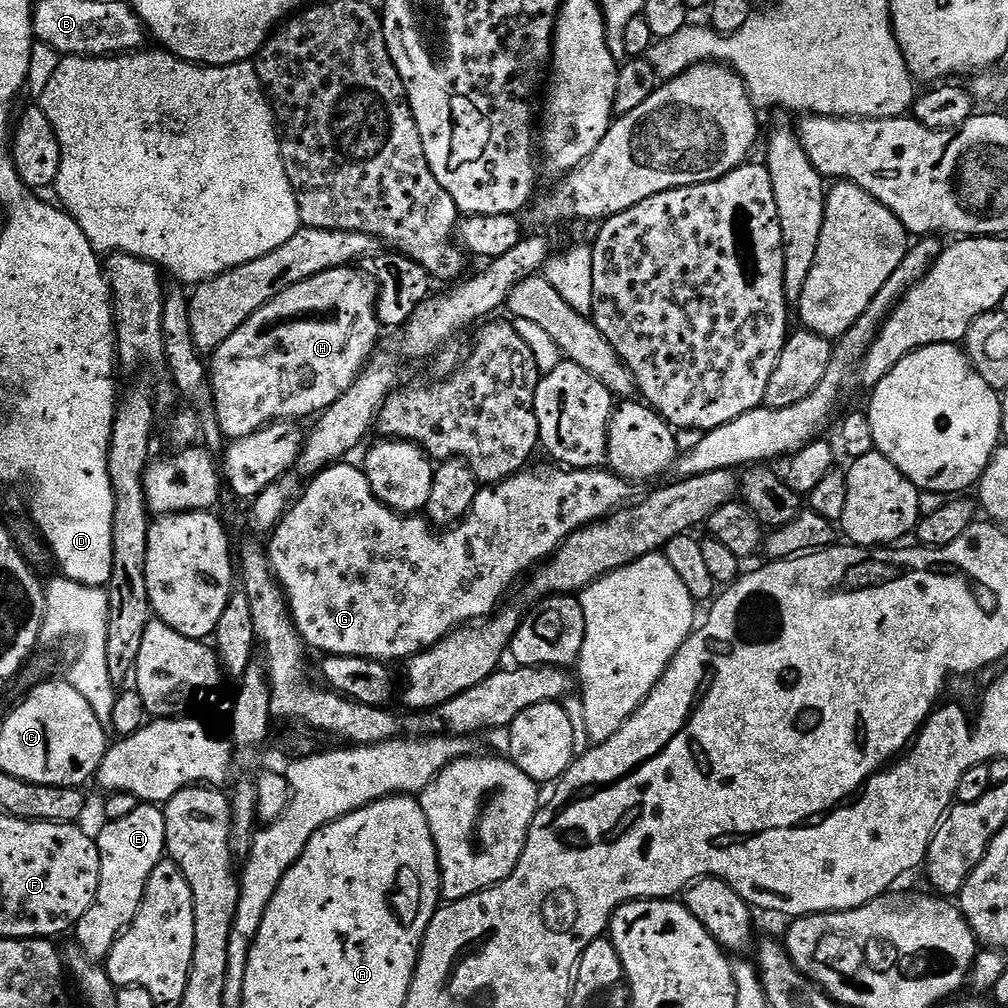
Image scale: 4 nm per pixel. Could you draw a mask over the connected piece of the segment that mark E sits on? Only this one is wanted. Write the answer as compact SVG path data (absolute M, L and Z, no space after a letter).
M140 802L134 810L121 814L116 820L108 820L105 825L100 836L95 837L100 851L100 885L96 903L86 910L74 929L75 947L93 962L107 961L110 950L114 950L114 942L118 942L120 935L134 922L142 906L150 874L154 874L154 866L158 866L166 856L163 807Z

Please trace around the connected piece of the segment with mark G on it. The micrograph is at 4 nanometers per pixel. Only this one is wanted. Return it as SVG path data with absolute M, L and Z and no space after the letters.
M341 462L307 481L299 500L293 504L291 510L282 518L266 544L268 560L272 564L272 573L280 581L284 595L288 597L288 608L292 611L292 621L296 624L296 633L304 639L309 649L317 648L324 656L357 656L367 660L393 662L392 660L407 661L410 656L417 656L427 648L433 648L438 641L446 638L457 628L463 628L473 622L483 621L493 615L505 603L504 595L516 584L519 576L527 577L541 562L549 559L563 546L566 538L580 528L602 520L612 515L617 508L625 507L626 502L633 499L633 485L611 470L599 468L577 468L575 470L556 470L560 472L532 472L525 470L515 476L506 478L501 484L489 484L481 487L479 494L474 498L474 506L459 524L447 529L441 535L433 529L427 519L420 514L401 514L388 508L370 490L370 482L366 478L363 467L356 468L352 462Z

